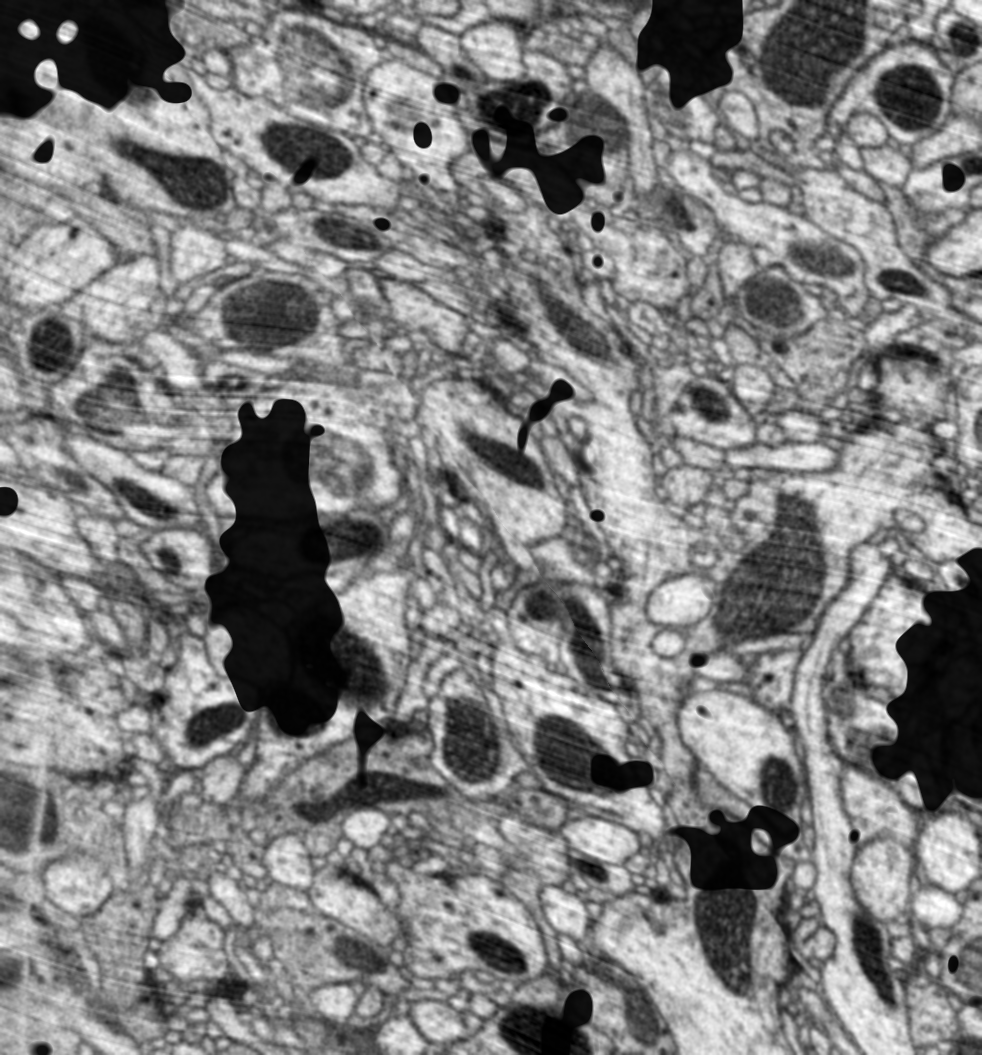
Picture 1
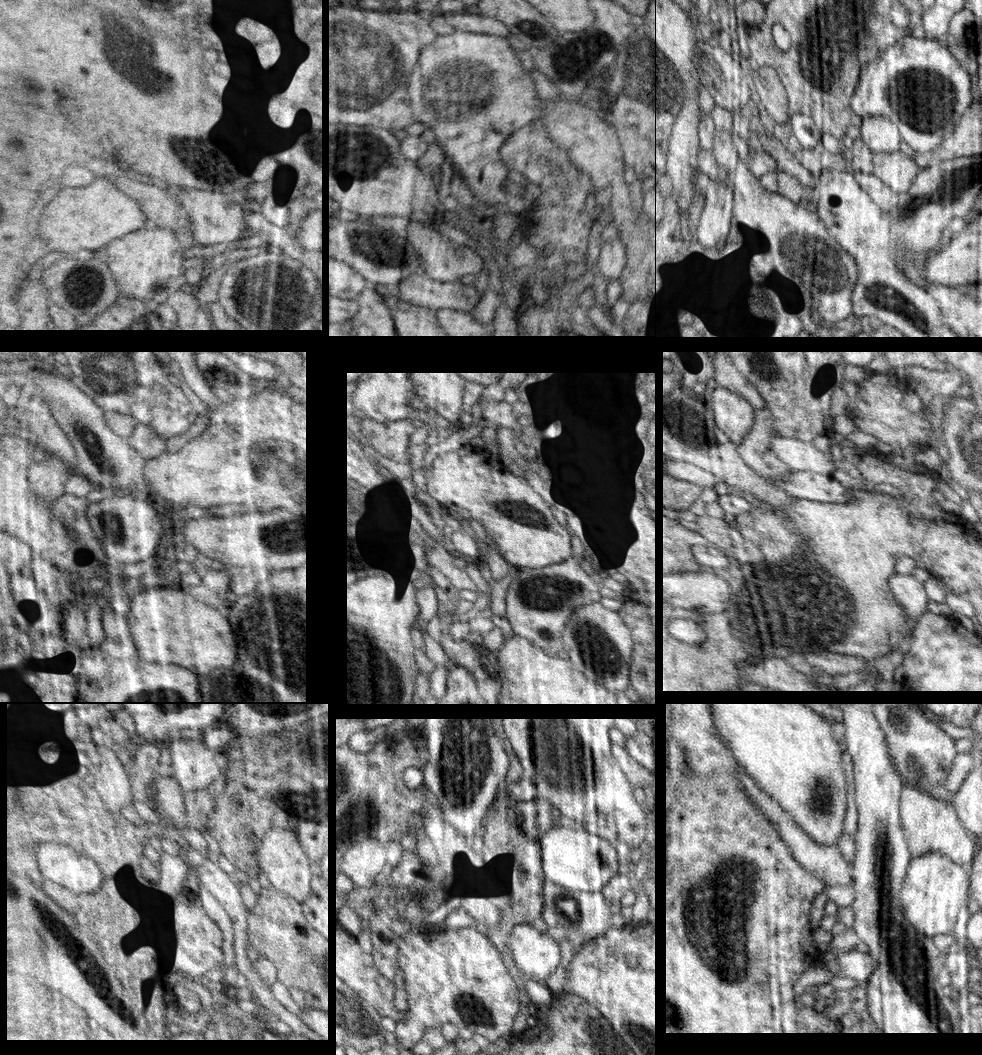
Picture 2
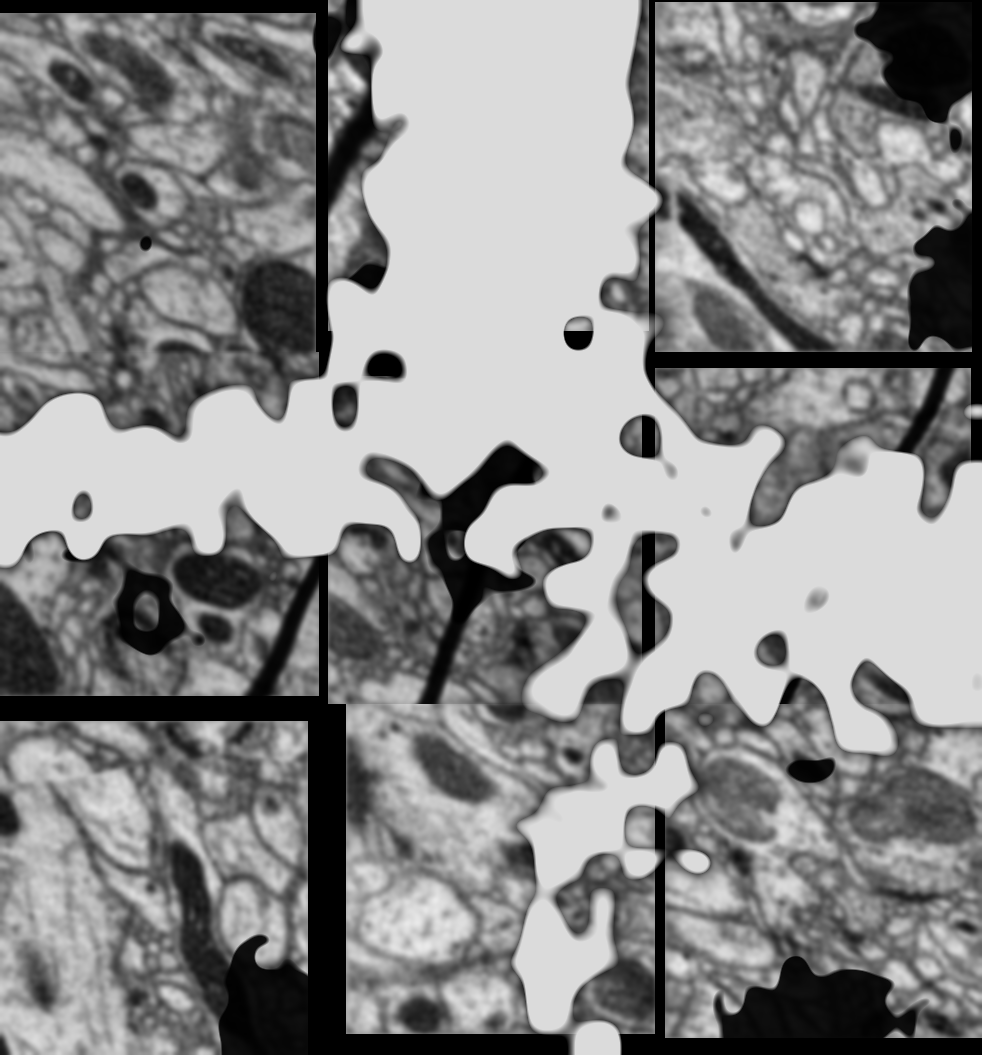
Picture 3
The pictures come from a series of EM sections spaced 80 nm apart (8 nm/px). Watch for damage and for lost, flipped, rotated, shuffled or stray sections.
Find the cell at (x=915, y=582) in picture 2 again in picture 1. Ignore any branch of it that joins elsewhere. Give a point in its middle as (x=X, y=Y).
(x=866, y=997)

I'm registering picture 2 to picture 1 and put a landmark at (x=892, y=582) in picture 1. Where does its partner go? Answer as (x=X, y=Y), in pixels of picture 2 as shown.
(x=935, y=617)

